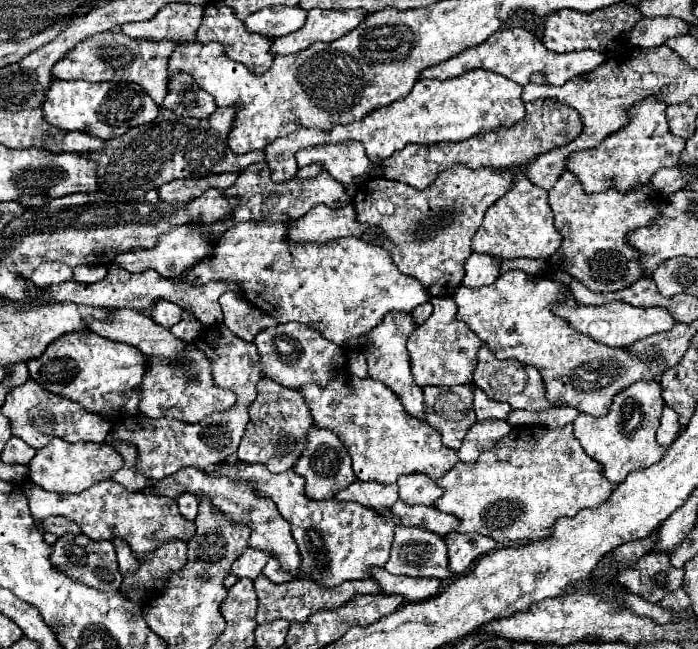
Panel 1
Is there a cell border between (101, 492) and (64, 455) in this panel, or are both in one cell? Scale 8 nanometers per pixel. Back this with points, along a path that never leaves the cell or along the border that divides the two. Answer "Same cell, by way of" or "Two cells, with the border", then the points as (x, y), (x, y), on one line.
Two cells, with the border (29, 480), (49, 492), (78, 494), (96, 483), (111, 478)

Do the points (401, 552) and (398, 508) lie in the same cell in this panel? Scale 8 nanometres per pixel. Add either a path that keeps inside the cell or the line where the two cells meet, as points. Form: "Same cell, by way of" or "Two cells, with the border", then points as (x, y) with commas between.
Two cells, with the border (397, 522), (400, 525), (406, 527), (421, 527), (426, 531), (430, 531), (430, 533), (435, 533), (436, 535), (442, 536), (444, 538)

